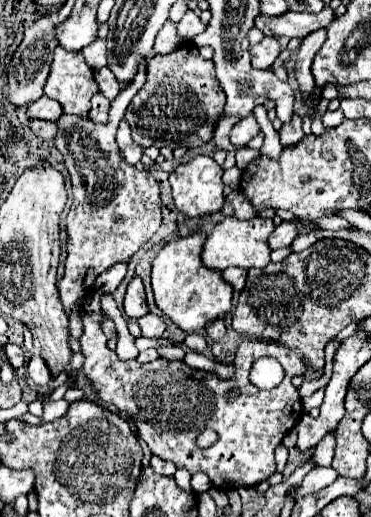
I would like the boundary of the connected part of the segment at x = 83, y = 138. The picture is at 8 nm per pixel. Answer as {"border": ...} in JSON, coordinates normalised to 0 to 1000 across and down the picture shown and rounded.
{"border":[[[383,118],[361,157],[340,164],[340,172],[329,172],[302,195],[291,238],[253,238],[248,230],[210,222],[167,222],[156,230],[146,277],[167,296],[178,327],[194,342],[199,373],[199,393],[178,420],[183,501],[173,536],[156,547],[162,582],[178,605],[189,605],[205,582],[248,563],[253,540],[275,524],[302,516],[313,505],[350,505],[377,474],[388,474],[426,447],[437,427],[420,346],[404,338],[404,331],[372,331],[367,323],[345,319],[313,280],[318,238],[329,234],[356,188],[394,161],[394,122],[399,118]]]}

